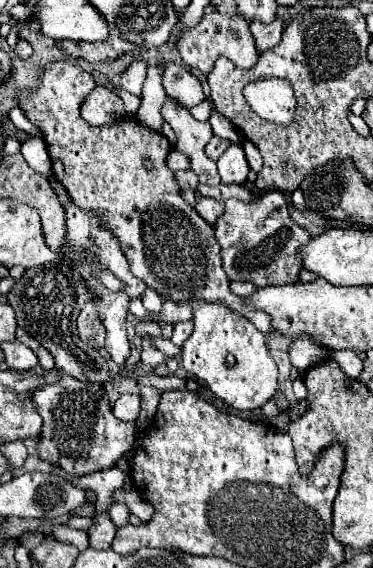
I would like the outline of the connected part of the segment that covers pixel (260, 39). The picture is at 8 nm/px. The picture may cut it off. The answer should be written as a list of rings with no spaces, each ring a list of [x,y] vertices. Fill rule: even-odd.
[[[274,20],[270,26],[260,26],[260,22],[254,22],[250,26],[250,32],[252,32],[254,40],[256,40],[258,52],[262,54],[262,52],[274,48],[280,42],[282,30],[284,30],[284,24],[280,20]]]

